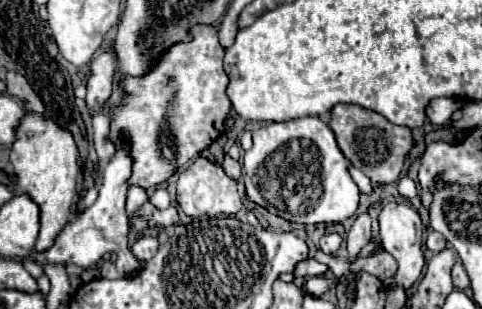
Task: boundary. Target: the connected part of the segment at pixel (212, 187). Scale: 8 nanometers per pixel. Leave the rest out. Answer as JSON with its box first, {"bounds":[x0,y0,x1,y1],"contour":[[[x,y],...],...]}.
{"bounds":[177,158,243,218],"contour":[[[195,158],[193,164],[179,174],[177,204],[187,216],[193,218],[215,218],[225,214],[231,216],[243,208],[239,192],[237,192],[237,182],[233,178],[229,178],[219,164],[215,164],[207,158]]]}

